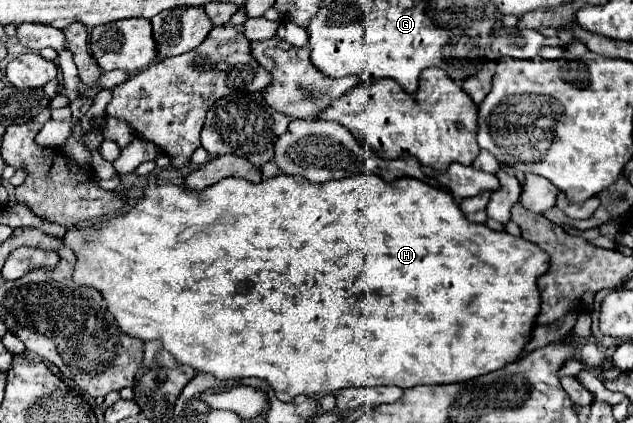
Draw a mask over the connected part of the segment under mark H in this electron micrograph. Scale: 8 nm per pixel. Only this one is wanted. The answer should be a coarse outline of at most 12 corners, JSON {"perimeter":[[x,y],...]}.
{"perimeter":[[361,173],[150,183],[63,239],[281,401],[513,363],[549,265]]}

